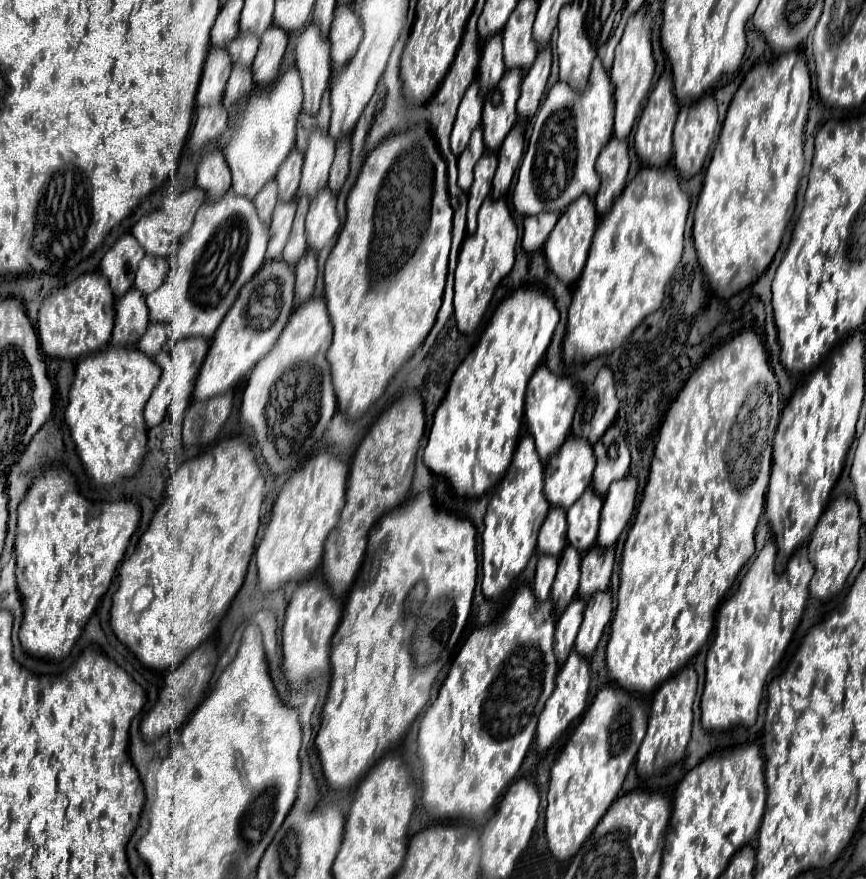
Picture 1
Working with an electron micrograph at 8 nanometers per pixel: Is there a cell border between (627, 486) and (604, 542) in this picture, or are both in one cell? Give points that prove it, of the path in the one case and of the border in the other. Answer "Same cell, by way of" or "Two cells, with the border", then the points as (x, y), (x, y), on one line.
Same cell, by way of (605, 540)

